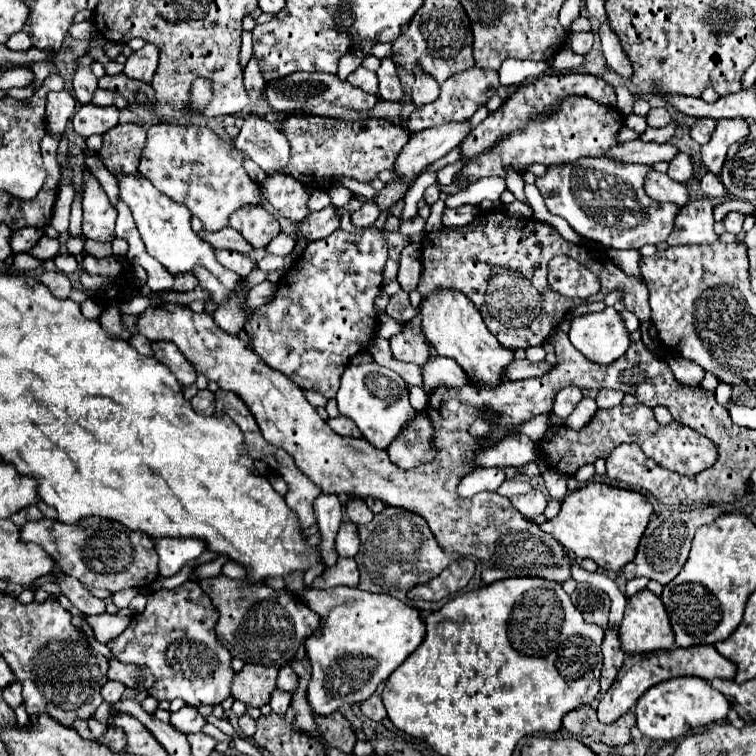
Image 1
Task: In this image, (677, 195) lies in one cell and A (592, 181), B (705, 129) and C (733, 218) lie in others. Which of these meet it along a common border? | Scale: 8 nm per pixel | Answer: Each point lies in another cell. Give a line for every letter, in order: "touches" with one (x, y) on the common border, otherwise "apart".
A: touches (661, 201)
B: apart
C: apart

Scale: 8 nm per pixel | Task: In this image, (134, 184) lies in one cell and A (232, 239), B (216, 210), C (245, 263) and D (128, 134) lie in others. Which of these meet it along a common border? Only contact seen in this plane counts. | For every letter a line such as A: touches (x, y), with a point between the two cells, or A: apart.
A: touches (206, 241)
B: touches (164, 193)
C: touches (226, 267)
D: touches (128, 174)

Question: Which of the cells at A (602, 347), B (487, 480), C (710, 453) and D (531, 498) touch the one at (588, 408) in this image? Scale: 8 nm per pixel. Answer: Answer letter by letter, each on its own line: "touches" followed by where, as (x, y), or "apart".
A: apart
B: apart
C: touches (584, 426)
D: apart

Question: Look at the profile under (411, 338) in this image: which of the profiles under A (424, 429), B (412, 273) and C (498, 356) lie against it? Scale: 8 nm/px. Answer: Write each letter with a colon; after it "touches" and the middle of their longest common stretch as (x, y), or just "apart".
A: apart
B: apart
C: touches (420, 320)

